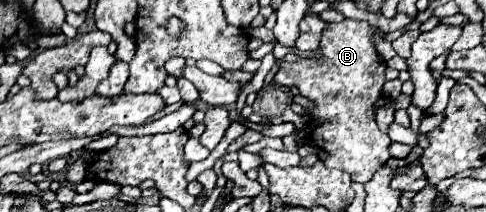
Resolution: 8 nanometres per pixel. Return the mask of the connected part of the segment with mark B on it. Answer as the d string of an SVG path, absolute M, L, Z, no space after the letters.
M344 19L342 23L328 23L322 33L320 59L298 59L296 63L282 63L274 77L276 85L296 85L300 95L314 103L310 111L308 141L328 153L328 169L346 171L352 181L366 183L392 155L388 151L390 139L376 127L376 101L382 99L382 85L386 83L386 63L372 45L378 29L368 21Z

